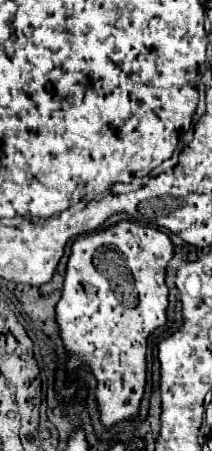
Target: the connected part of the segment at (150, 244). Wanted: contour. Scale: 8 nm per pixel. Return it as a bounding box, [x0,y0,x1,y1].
[56,219,172,427]

